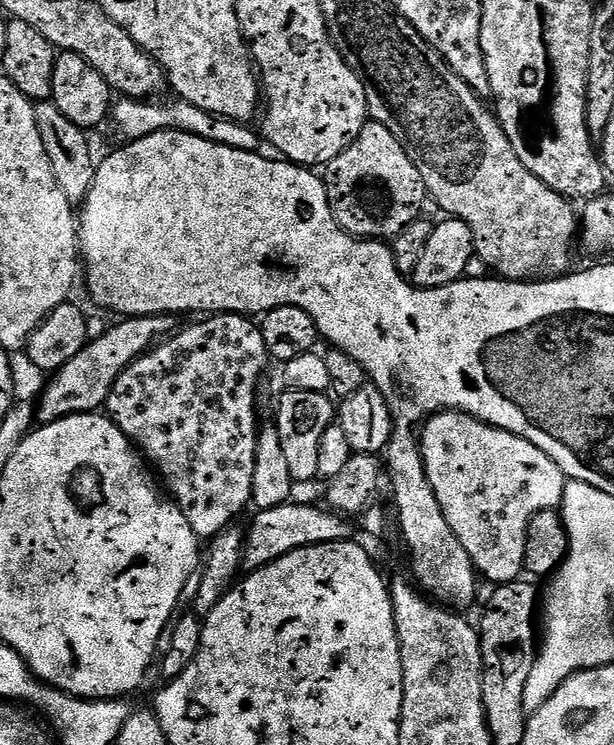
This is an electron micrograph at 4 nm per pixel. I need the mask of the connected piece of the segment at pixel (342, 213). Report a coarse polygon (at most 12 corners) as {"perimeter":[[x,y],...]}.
{"perimeter":[[365,124],[322,179],[334,218],[395,240],[426,189],[402,142]]}

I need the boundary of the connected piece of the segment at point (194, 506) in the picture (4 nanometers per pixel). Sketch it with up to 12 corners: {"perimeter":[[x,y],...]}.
{"perimeter":[[212,314],[139,356],[106,415],[186,522],[252,504],[255,319]]}

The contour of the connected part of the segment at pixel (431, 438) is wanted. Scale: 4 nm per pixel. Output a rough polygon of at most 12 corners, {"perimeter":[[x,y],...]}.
{"perimeter":[[462,412],[427,417],[428,481],[477,573],[521,579],[563,470]]}

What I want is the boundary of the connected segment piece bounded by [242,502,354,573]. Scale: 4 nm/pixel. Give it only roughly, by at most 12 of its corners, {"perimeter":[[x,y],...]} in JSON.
{"perimeter":[[316,504],[259,509],[242,568],[299,548],[352,540],[339,511]]}

